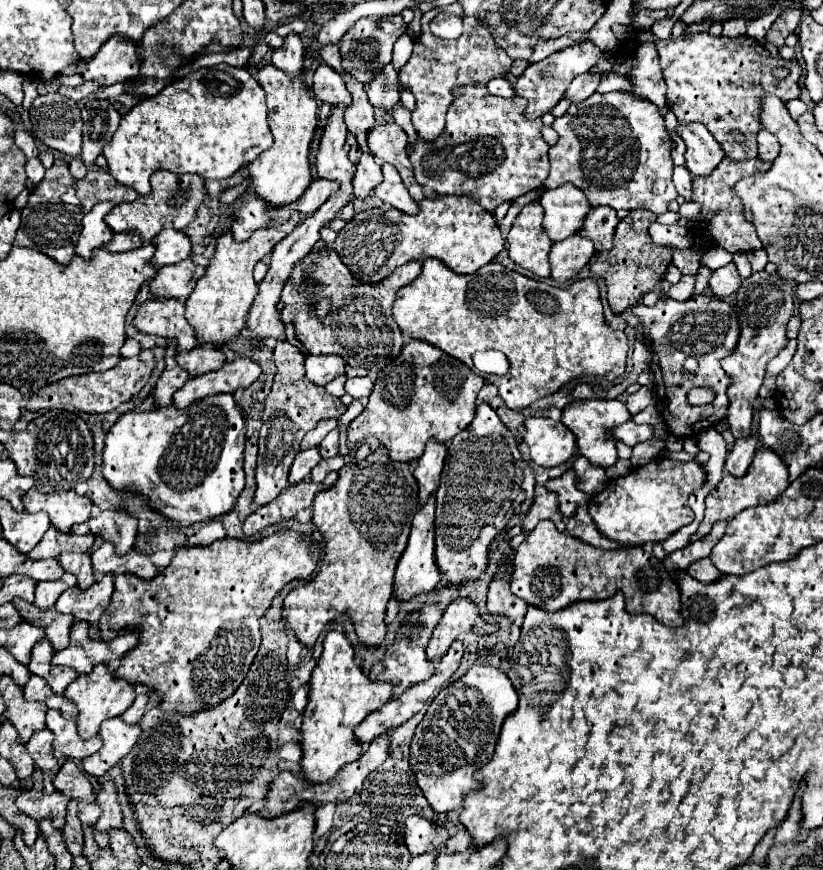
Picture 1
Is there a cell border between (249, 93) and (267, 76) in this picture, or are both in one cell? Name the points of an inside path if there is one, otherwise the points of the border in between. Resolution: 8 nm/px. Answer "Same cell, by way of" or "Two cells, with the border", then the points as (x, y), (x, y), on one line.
Two cells, with the border (273, 143), (274, 138), (267, 120), (266, 92), (261, 88), (255, 76), (253, 76), (252, 69)

